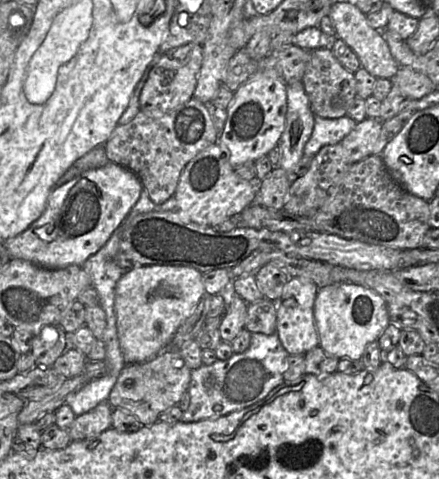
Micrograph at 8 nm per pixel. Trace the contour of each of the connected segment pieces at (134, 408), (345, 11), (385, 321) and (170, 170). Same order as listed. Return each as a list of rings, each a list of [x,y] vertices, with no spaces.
[[[162,351],[147,362],[126,365],[108,397],[108,403],[112,409],[132,414],[143,426],[152,425],[164,411],[178,405],[189,387],[191,372],[178,351]]]
[[[337,2],[331,7],[328,16],[334,23],[336,36],[354,51],[360,60],[361,67],[375,78],[392,79],[395,76],[400,66],[393,58],[382,32],[372,28],[367,22],[366,15],[354,4]]]
[[[336,283],[317,292],[314,321],[319,346],[338,359],[359,360],[369,343],[376,341],[390,324],[385,301],[372,289],[352,283]]]
[[[192,97],[163,116],[148,116],[140,111],[129,123],[117,125],[104,143],[110,162],[123,166],[135,173],[155,204],[161,204],[174,195],[182,170],[200,151],[218,143],[219,134],[209,110],[210,103],[203,103]]]

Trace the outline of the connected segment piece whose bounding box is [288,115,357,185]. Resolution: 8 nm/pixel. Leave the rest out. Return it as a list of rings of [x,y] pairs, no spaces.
[[[348,116],[330,119],[314,117],[314,127],[311,137],[305,144],[303,156],[290,176],[290,185],[309,168],[308,156],[315,156],[326,145],[340,143],[356,126],[357,122]]]

